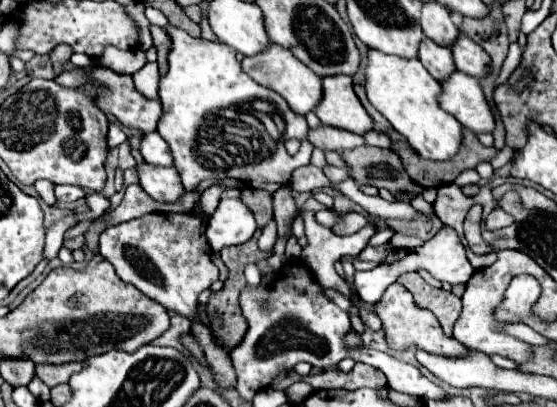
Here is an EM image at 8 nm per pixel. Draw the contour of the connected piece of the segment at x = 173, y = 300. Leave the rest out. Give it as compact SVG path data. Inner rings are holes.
M223 178L221 184L207 188L201 198L203 214L153 212L153 214L145 214L141 218L111 226L111 232L103 232L99 238L101 256L113 264L117 276L123 282L133 284L145 296L153 298L155 302L163 304L167 310L173 310L191 322L191 334L205 354L207 368L213 374L213 380L217 382L217 386L225 390L233 390L237 382L231 356L223 346L219 346L209 326L199 320L197 308L199 308L199 294L219 280L219 270L211 262L211 246L205 238L205 226L209 216L215 212L215 206L219 204L221 192L229 188L239 188L239 182Z

